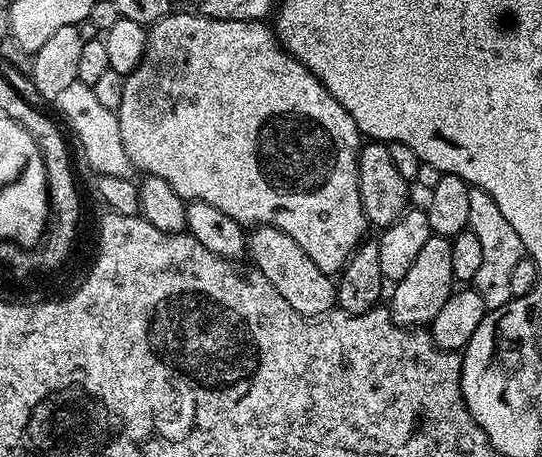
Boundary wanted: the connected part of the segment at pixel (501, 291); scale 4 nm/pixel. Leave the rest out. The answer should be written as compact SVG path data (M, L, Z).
M473 188L469 190L469 222L468 229L481 241L482 261L477 269L477 274L473 281L476 292L481 294L484 305L488 309L502 308L504 304L513 299L509 290L509 281L512 279L513 269L517 262L525 258L523 243L521 238L517 238L517 233L513 231L513 226L501 214L501 209L497 207L497 202L485 194L485 190Z

